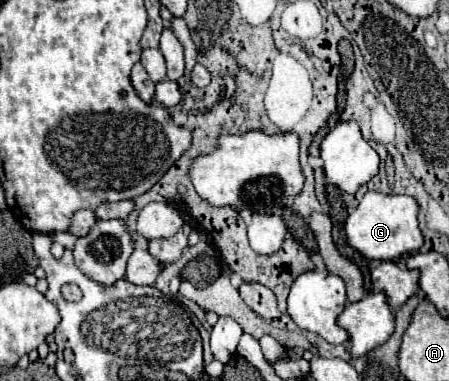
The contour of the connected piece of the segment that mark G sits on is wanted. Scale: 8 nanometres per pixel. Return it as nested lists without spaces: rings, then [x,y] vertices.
[[[368,191],[346,219],[348,245],[360,251],[364,257],[380,261],[398,259],[402,253],[418,251],[424,245],[424,237],[418,227],[418,211],[420,205],[410,195],[386,195]]]

